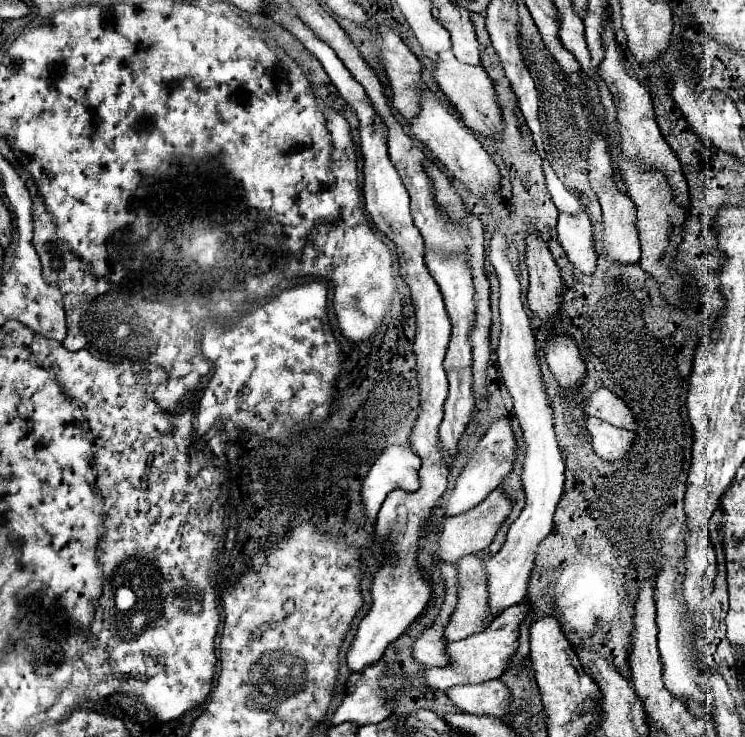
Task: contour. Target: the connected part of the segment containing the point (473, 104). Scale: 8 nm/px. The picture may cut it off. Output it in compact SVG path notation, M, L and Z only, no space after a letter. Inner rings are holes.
M442 52L440 62L436 62L434 80L440 86L440 90L448 96L448 100L458 108L458 112L462 114L468 128L472 128L474 132L478 132L486 138L494 138L496 134L502 132L504 124L502 124L502 110L496 100L496 90L494 90L492 80L480 66L462 64L456 60L456 56L452 52Z

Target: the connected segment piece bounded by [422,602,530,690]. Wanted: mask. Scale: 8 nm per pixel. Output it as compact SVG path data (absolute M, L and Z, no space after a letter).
M522 602L520 606L510 606L486 630L472 634L460 642L450 642L446 646L446 650L448 650L452 666L448 666L448 668L424 668L424 674L422 674L424 682L436 690L448 690L448 688L458 686L458 684L468 684L468 682L480 684L486 680L500 678L504 674L504 670L508 668L508 662L516 654L518 638L520 638L520 624L524 622L528 610L530 610L528 602Z

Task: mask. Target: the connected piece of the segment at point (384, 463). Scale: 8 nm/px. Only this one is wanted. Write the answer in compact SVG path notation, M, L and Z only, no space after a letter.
M408 444L388 446L380 458L372 464L362 486L362 502L366 506L366 516L376 520L376 514L394 488L406 492L418 490L418 472L420 458L412 454Z

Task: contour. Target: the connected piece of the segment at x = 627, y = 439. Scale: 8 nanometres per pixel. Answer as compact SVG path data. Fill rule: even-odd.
M588 418L586 426L590 430L592 436L592 444L594 444L594 452L608 462L616 462L618 458L622 458L634 444L636 434L628 432L624 428L616 428L600 418Z

